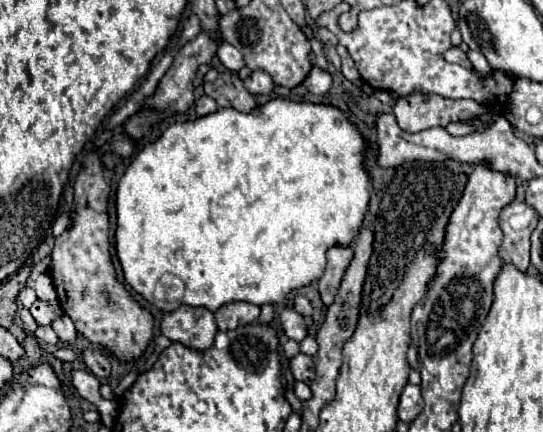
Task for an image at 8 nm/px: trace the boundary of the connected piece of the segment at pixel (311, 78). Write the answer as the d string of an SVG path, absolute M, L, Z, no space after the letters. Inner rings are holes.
M313 67L311 73L307 75L307 79L305 79L303 83L305 83L305 87L309 89L309 93L313 93L313 95L323 95L323 93L327 93L329 87L331 87L331 75L329 75L327 71L321 71L321 69Z

